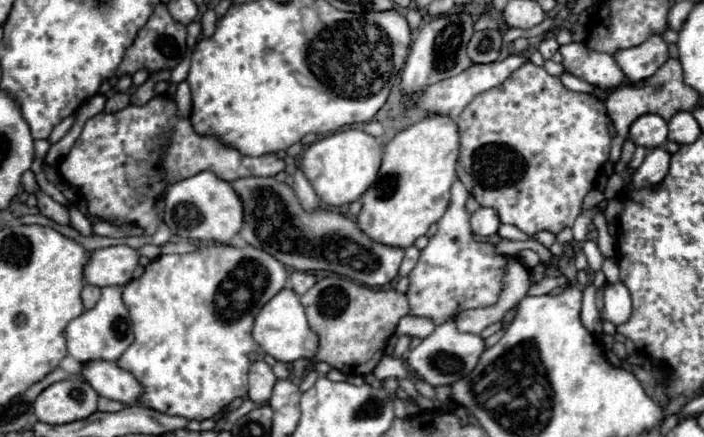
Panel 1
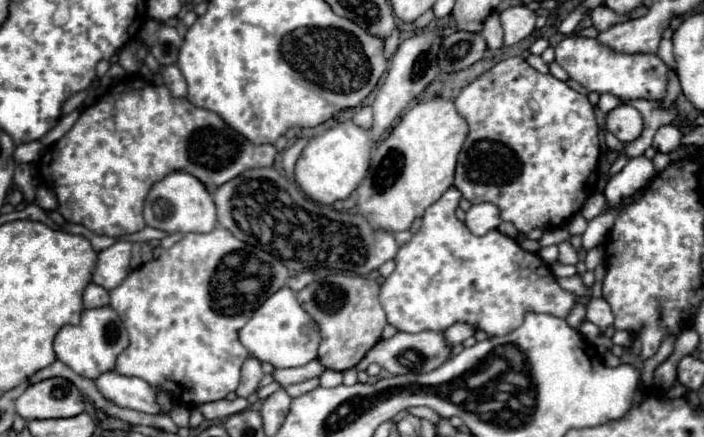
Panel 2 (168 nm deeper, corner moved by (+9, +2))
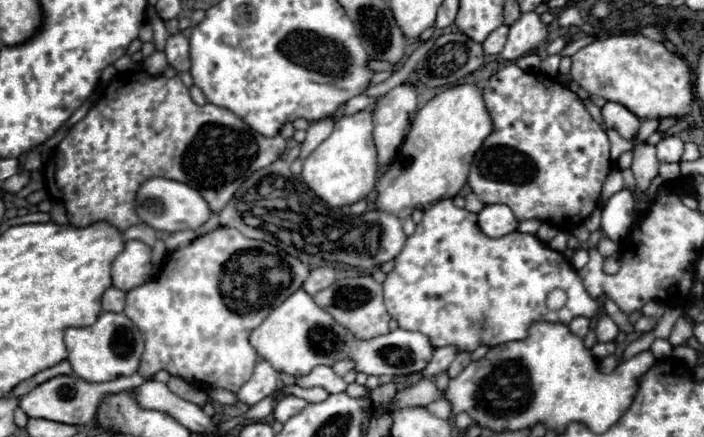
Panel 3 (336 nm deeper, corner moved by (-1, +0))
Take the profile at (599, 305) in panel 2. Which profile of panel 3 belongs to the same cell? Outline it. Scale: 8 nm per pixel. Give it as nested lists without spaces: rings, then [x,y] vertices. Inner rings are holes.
[[[602,313],[598,317],[598,323],[596,323],[596,333],[598,333],[598,341],[614,341],[616,335],[618,335],[618,325],[614,323],[614,319],[606,313]]]

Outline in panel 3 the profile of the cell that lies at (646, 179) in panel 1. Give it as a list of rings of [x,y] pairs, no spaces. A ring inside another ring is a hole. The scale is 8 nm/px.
[[[622,189],[612,195],[602,209],[602,231],[612,241],[622,241],[628,237],[636,223],[634,195],[630,189]]]

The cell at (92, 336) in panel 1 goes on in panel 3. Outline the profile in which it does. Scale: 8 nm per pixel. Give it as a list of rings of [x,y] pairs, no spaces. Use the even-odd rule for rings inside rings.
[[[106,311],[100,313],[98,321],[90,327],[68,329],[64,333],[64,343],[74,373],[88,383],[104,383],[120,375],[136,373],[144,351],[144,341],[136,325],[124,313],[106,313]]]

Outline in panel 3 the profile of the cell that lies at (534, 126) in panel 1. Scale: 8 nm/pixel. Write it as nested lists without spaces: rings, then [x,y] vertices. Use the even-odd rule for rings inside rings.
[[[508,63],[488,79],[482,91],[486,109],[492,117],[494,131],[486,137],[472,161],[468,185],[482,203],[508,205],[518,221],[538,219],[554,227],[572,231],[598,205],[606,175],[610,173],[610,143],[606,131],[592,119],[580,97],[564,83],[536,71],[522,71]]]

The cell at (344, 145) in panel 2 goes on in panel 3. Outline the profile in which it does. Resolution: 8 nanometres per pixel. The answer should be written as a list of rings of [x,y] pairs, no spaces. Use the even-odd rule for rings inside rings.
[[[368,109],[342,117],[336,121],[332,135],[304,159],[304,183],[330,207],[352,205],[364,199],[374,189],[378,175],[378,159],[372,141],[372,127],[372,113]]]

